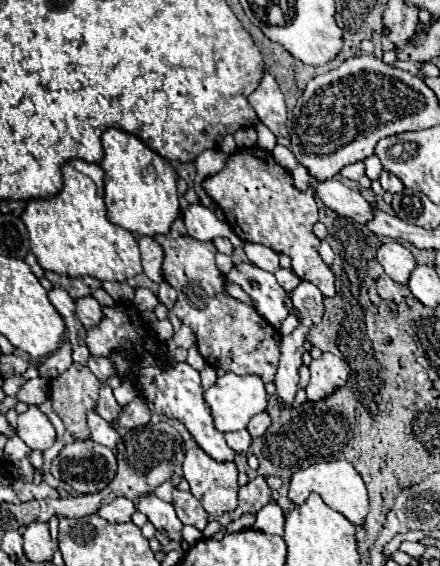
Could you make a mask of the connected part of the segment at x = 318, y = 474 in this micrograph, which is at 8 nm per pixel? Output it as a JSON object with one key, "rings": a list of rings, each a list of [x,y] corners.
{"rings":[[[332,460],[332,462],[318,462],[304,470],[298,470],[290,480],[288,498],[294,504],[302,504],[310,492],[316,492],[322,496],[322,500],[334,508],[336,512],[344,514],[352,524],[364,524],[364,518],[368,514],[368,490],[362,480],[362,476],[354,470],[354,466],[346,460]]]}

